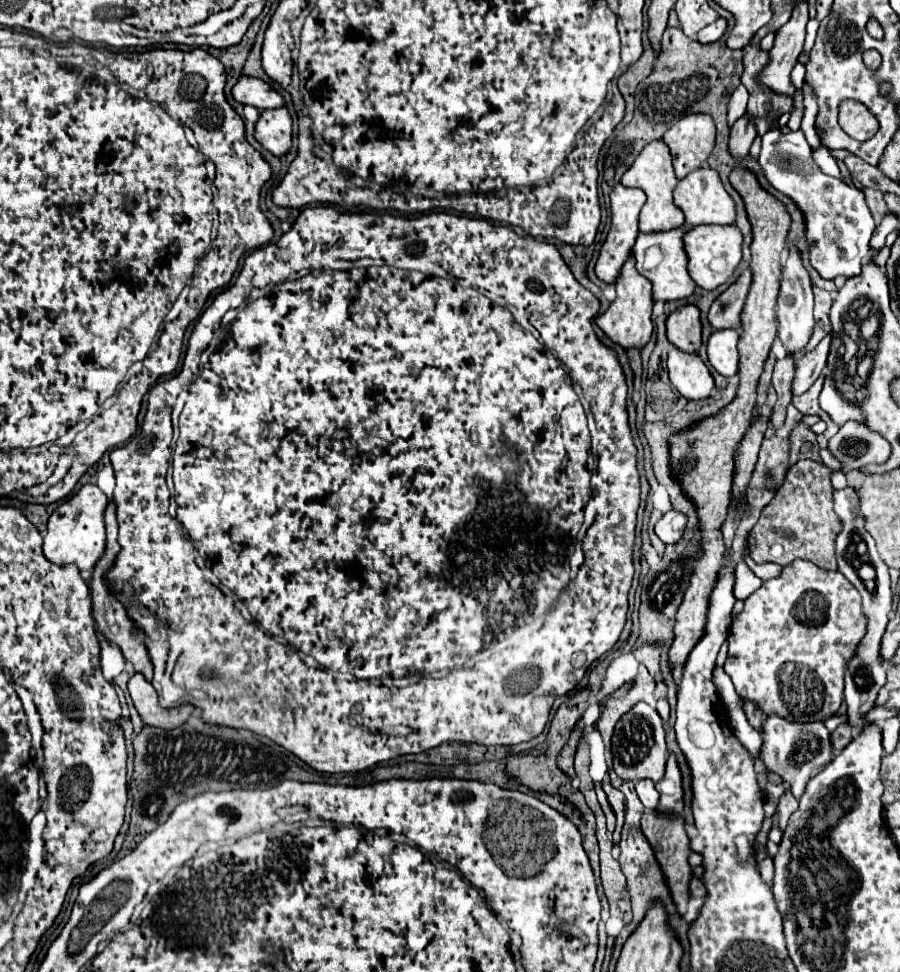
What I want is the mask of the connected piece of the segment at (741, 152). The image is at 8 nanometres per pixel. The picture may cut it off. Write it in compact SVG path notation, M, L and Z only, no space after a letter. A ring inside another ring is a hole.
M743 114L731 128L731 138L729 138L729 150L735 158L747 156L749 148L755 140L755 126L751 126L751 118L747 118L747 114Z

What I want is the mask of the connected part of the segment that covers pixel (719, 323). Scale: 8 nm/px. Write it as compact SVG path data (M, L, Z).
M745 270L711 306L709 322L713 328L733 328L741 330L741 312L745 306L745 298L749 294L751 270Z

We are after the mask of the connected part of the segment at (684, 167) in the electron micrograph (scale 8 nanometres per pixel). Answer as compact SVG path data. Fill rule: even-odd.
M691 114L671 126L663 142L673 154L673 168L677 178L697 170L715 146L715 122L711 114Z

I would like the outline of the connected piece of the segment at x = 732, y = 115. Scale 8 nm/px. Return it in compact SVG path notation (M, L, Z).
M741 84L729 100L729 126L735 122L735 118L739 118L745 112L745 106L747 106L747 88Z

